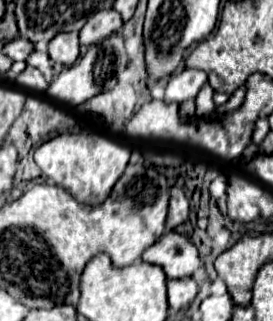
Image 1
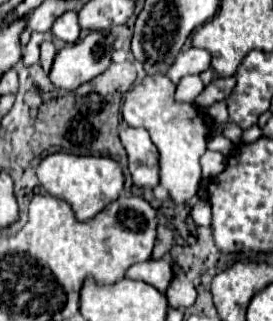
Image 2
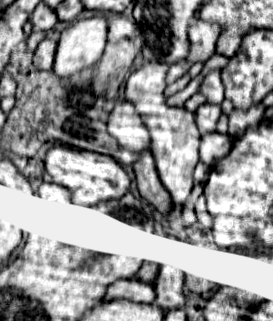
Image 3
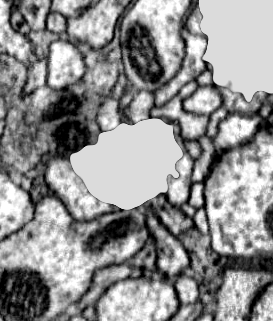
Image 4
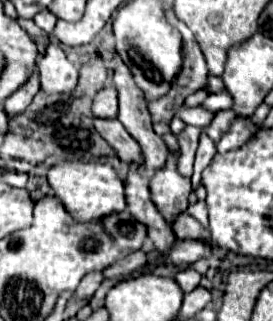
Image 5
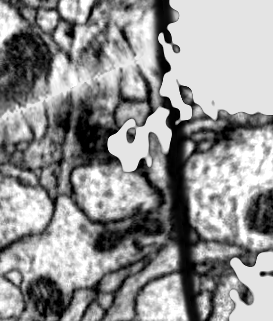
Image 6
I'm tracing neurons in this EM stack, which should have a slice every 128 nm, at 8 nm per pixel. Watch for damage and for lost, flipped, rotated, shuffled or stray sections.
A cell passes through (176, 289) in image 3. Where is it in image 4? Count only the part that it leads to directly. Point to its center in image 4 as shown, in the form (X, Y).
(171, 258)

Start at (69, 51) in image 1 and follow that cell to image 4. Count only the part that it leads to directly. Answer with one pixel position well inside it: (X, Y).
(56, 23)

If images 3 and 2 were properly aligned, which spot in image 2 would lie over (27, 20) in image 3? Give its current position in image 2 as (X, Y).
(25, 26)

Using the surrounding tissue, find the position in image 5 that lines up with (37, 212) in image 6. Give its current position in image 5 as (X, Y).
(18, 214)

